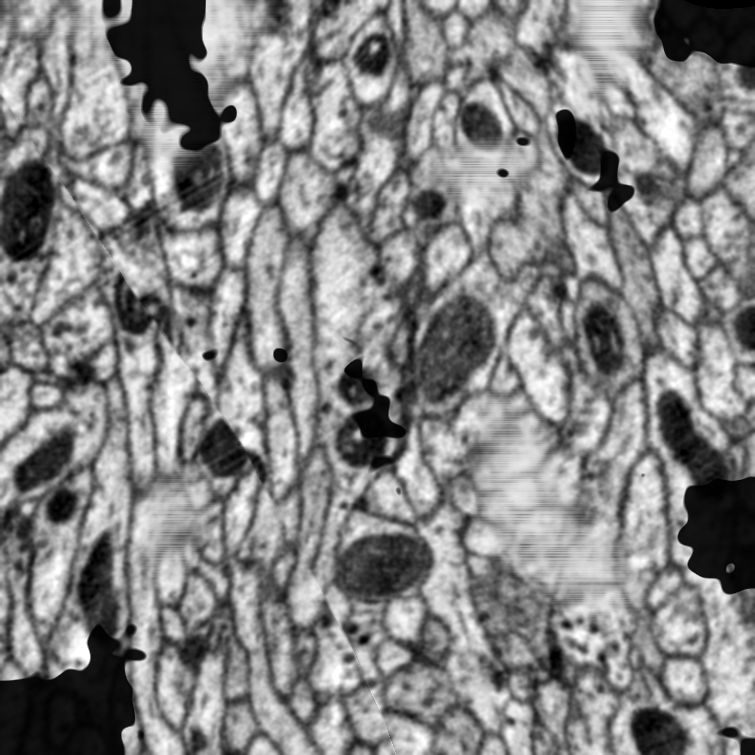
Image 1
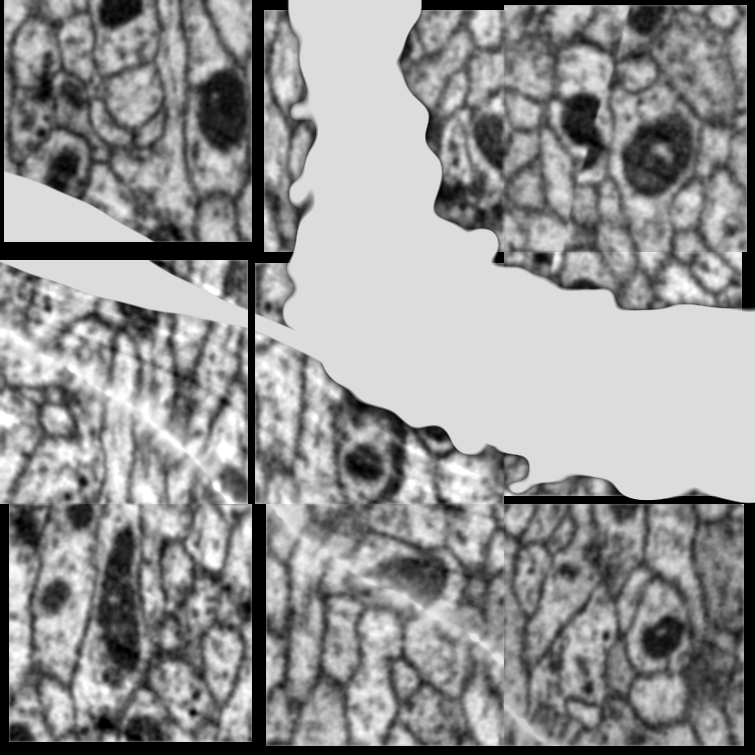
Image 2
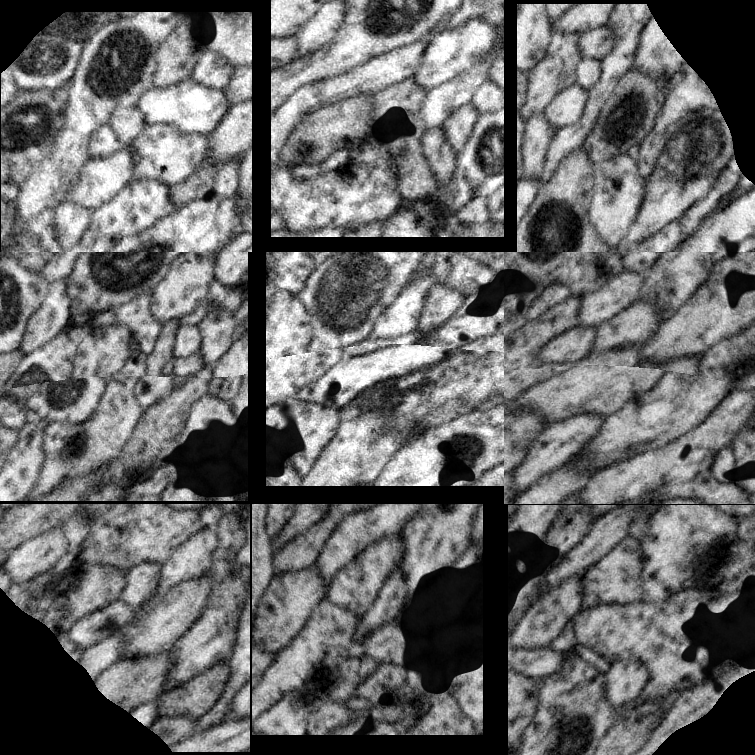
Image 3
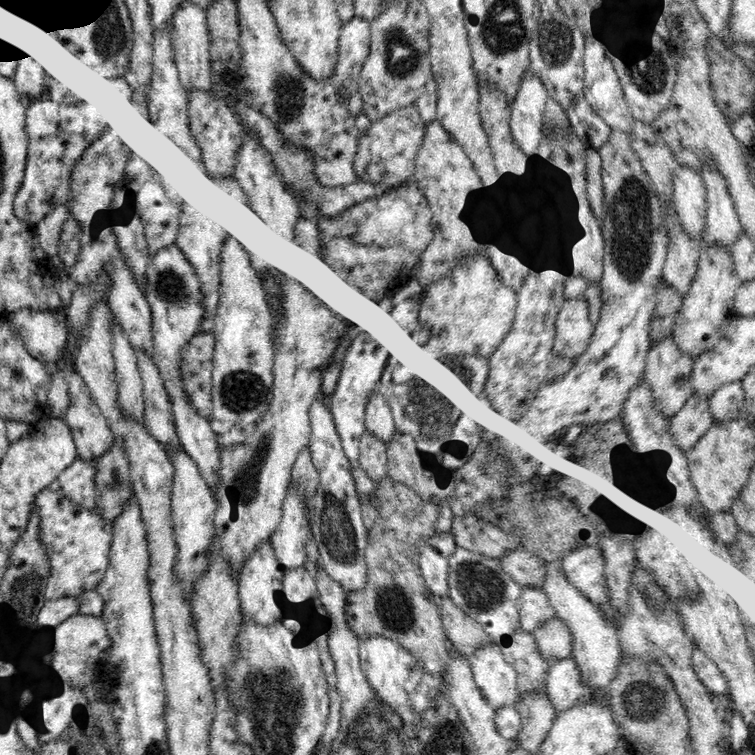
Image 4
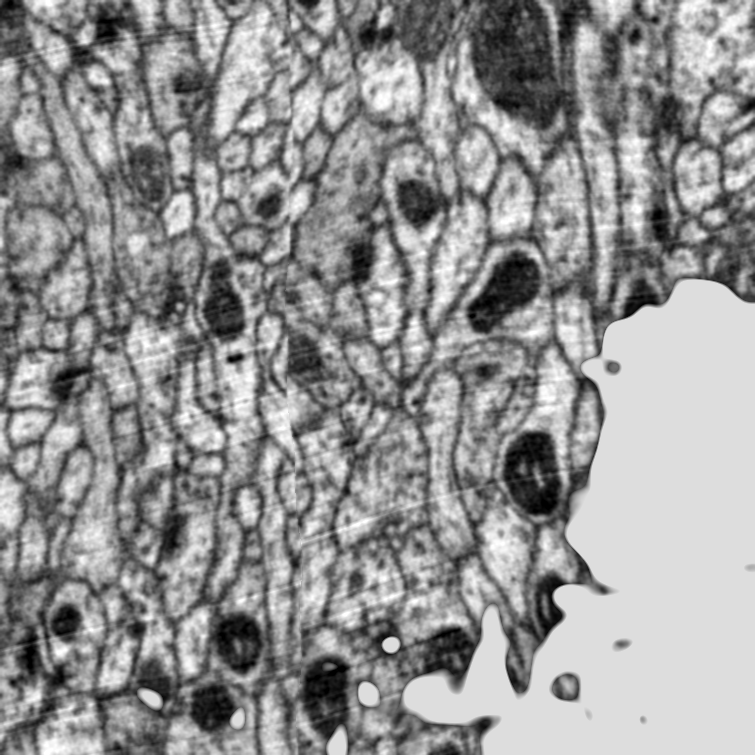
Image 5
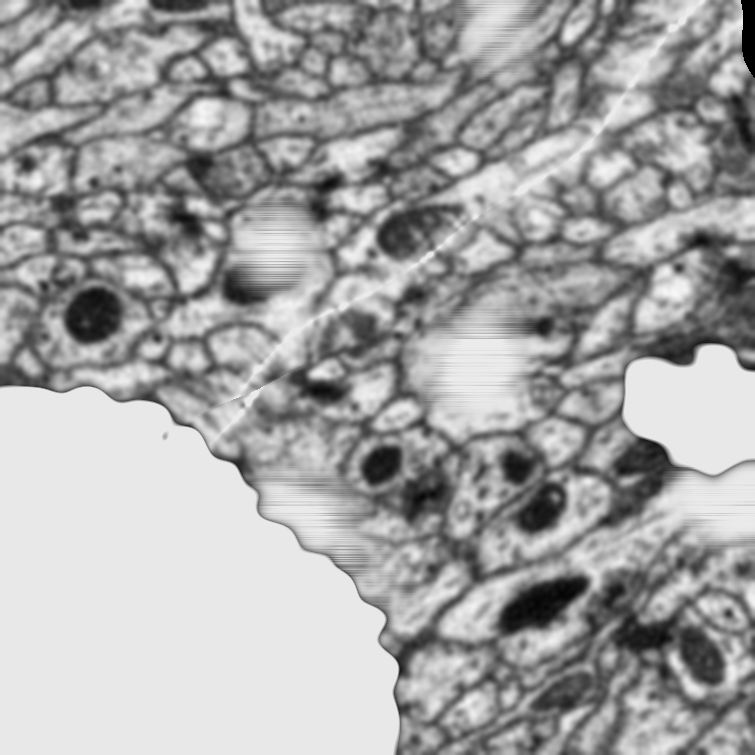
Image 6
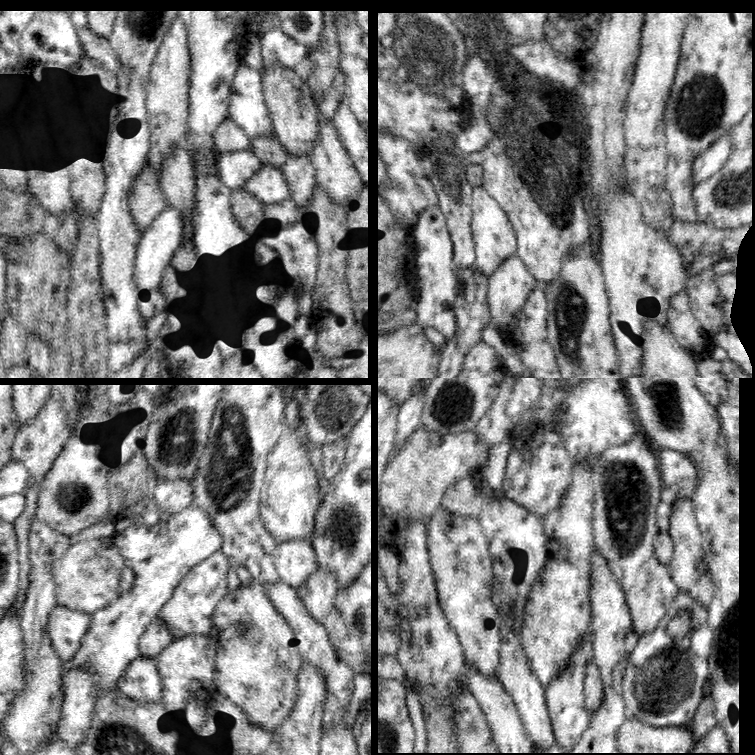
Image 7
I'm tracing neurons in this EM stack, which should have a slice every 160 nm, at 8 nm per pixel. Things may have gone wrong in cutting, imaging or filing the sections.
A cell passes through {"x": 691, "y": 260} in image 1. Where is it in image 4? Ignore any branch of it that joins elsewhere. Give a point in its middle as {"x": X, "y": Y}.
{"x": 691, "y": 420}

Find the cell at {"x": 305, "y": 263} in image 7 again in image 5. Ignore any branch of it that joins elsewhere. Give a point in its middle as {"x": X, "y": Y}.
{"x": 283, "y": 242}

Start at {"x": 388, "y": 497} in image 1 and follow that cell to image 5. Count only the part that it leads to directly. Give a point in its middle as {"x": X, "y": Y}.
{"x": 390, "y": 487}

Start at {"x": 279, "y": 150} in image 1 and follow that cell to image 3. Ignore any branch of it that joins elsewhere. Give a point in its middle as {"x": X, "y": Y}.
{"x": 574, "y": 344}

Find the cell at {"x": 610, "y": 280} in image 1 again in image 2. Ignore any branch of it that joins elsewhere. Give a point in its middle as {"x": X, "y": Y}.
{"x": 559, "y": 194}

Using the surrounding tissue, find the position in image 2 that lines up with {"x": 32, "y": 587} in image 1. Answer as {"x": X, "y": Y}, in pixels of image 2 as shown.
{"x": 56, "y": 596}

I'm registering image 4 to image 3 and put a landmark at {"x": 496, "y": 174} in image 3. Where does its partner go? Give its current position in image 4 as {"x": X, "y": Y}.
{"x": 458, "y": 579}

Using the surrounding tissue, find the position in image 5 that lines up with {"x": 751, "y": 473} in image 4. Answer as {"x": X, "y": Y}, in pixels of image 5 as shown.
{"x": 37, "y": 253}

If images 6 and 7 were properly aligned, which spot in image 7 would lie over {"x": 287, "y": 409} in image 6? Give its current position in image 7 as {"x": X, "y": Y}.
{"x": 363, "y": 499}

